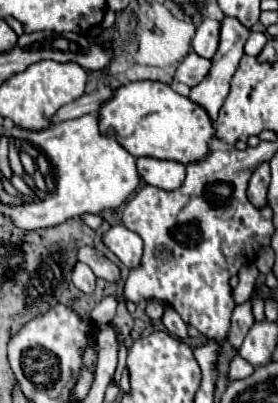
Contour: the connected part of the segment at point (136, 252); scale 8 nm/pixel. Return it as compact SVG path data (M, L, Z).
M122 224L112 226L104 234L104 244L108 244L108 248L128 268L134 268L134 266L140 264L140 258L142 258L142 240L140 240L138 234L130 232L126 226L122 226Z

